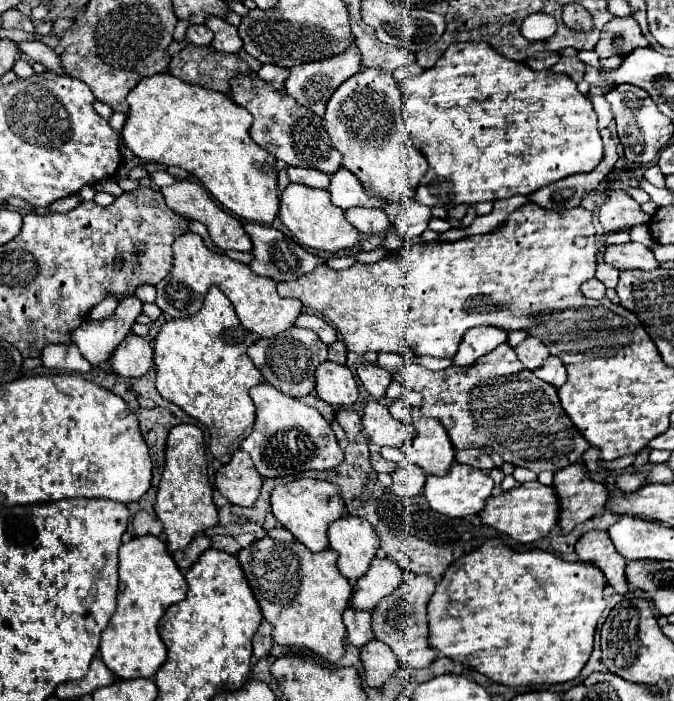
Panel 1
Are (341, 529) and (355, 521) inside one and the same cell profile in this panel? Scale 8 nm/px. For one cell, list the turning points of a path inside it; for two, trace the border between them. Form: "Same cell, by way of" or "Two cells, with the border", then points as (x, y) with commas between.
Same cell, by way of (349, 527)

